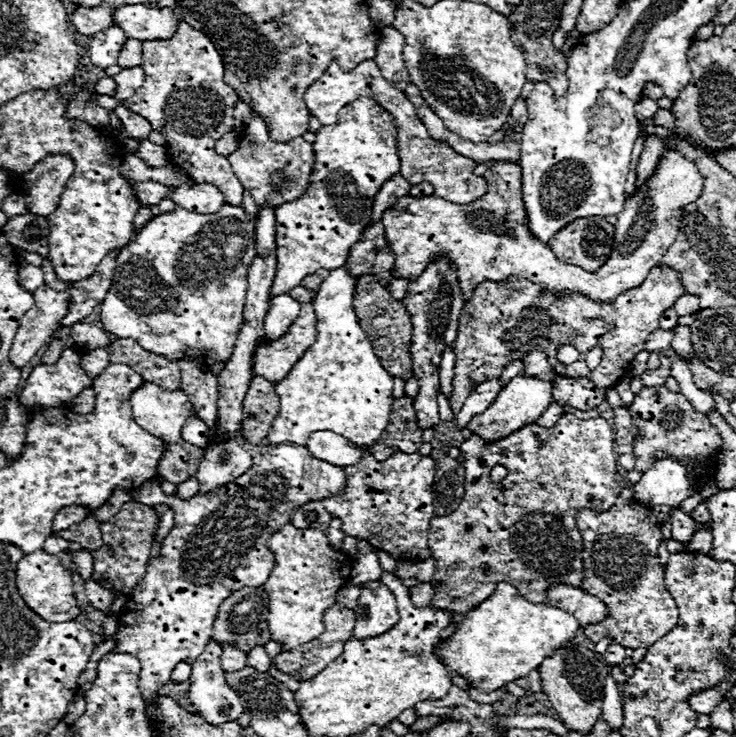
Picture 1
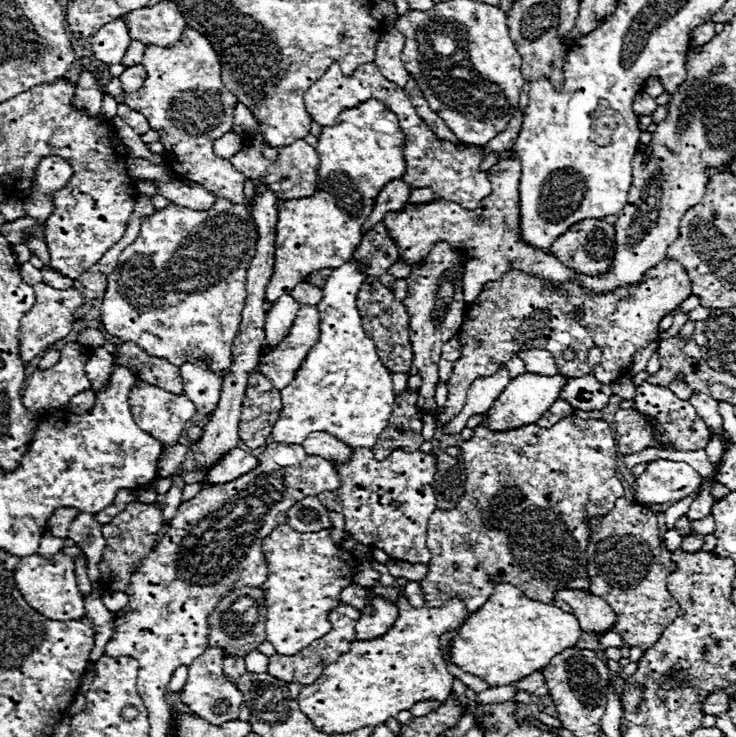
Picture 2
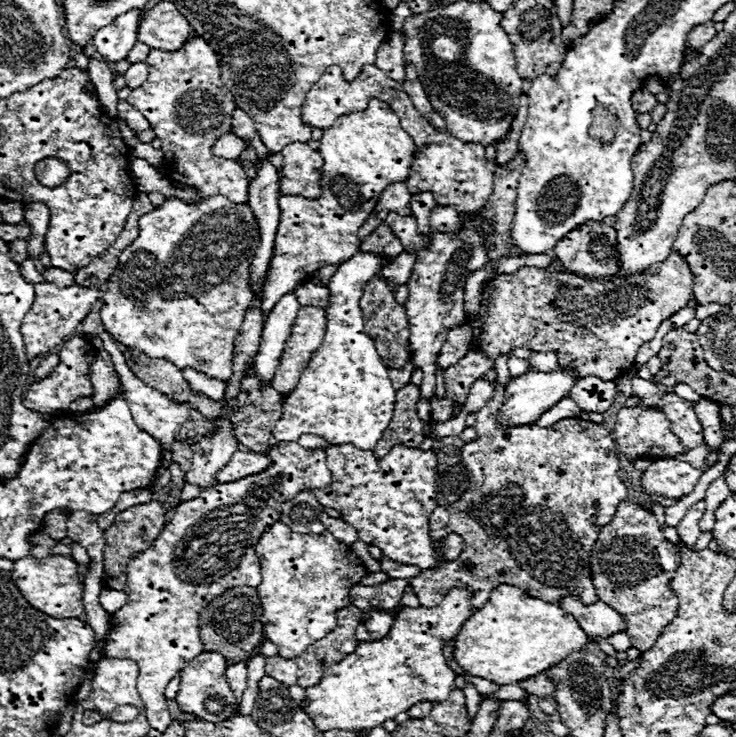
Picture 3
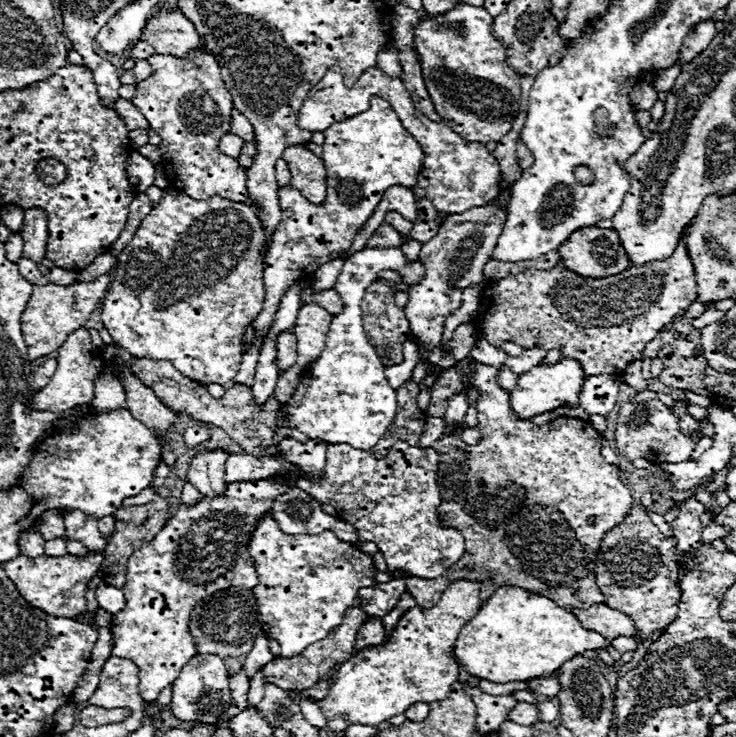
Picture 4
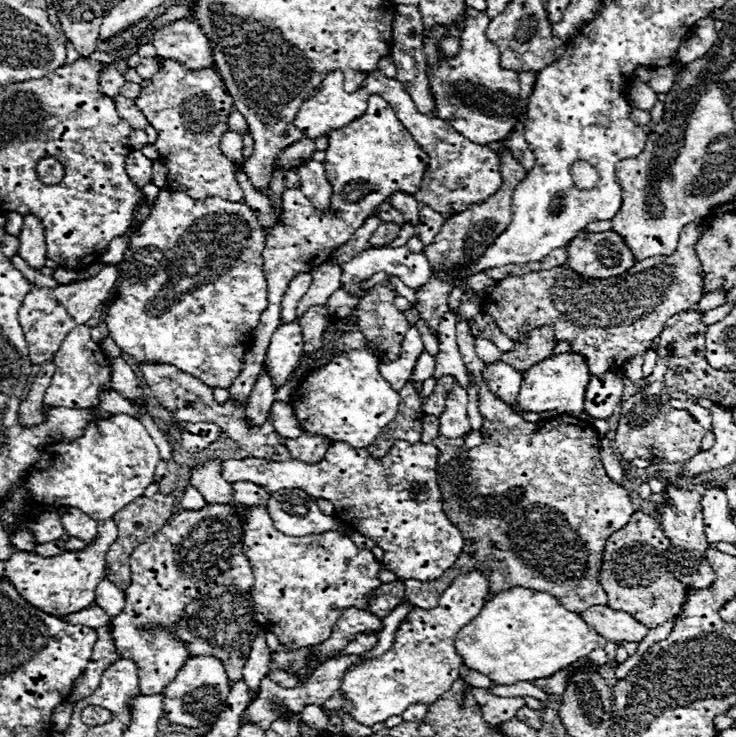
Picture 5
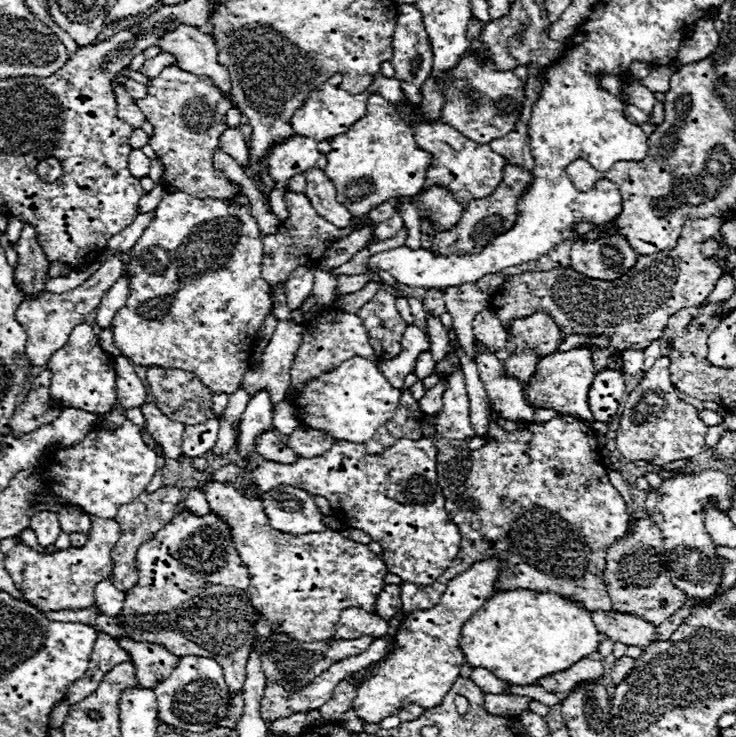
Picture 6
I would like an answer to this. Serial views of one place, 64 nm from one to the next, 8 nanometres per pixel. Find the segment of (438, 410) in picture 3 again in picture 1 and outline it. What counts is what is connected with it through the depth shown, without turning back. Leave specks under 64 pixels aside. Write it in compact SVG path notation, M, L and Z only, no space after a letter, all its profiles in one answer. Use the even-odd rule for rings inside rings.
M654 266L640 286L630 288L608 302L594 302L582 294L554 296L520 276L510 276L504 282L482 282L474 296L464 304L458 338L454 342L456 364L450 398L452 412L460 412L472 390L472 382L480 384L498 378L510 360L522 360L524 354L532 350L546 352L550 364L560 376L592 378L596 386L614 386L616 380L628 374L634 356L646 348L648 336L658 330L662 312L672 308L682 294L686 294L686 288L682 286L680 274L670 266ZM564 344L570 344L580 352L576 364L560 364L556 360L556 352ZM594 346L600 346L604 352L602 364L588 370L584 356Z

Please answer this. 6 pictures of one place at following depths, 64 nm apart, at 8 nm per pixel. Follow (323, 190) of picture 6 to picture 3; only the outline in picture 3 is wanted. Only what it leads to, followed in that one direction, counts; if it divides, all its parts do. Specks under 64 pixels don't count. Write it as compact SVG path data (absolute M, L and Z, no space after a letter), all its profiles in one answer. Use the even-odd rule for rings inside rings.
M304 142L290 144L292 150L284 150L284 168L280 178L282 194L296 194L310 200L322 194L322 156Z

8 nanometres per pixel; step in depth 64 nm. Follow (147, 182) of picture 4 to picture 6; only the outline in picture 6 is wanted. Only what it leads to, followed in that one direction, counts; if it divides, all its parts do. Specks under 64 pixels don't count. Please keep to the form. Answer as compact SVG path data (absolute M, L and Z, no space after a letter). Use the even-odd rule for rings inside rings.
M132 150L130 158L128 158L128 168L136 178L148 176L148 168L150 168L150 158L142 152L142 150Z

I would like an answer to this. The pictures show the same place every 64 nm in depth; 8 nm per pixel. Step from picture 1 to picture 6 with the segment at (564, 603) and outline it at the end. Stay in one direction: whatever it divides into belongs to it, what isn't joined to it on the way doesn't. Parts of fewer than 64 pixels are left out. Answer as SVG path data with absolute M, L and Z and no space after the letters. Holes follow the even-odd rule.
M592 612L598 632L604 632L612 642L622 642L626 646L646 648L656 642L656 626L644 618L622 614L622 612Z

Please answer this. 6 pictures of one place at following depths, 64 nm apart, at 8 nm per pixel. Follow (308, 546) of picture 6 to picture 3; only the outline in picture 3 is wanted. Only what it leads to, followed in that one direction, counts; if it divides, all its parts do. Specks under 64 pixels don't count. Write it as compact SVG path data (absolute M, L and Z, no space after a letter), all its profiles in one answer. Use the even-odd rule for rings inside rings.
M222 418L220 422L216 422L216 426L220 428L220 432L202 438L198 444L190 446L194 456L192 456L192 466L186 472L184 480L186 484L196 484L202 490L214 488L218 484L216 474L224 468L224 464L228 464L230 456L238 450L238 442L236 438L232 438L230 420ZM276 522L268 528L266 534L260 536L256 544L256 554L260 558L260 574L264 582L256 588L262 604L262 622L266 640L274 642L280 650L282 658L296 658L302 654L312 642L324 638L328 632L336 628L336 612L344 606L352 606L350 588L360 584L362 576L368 574L364 562L354 554L348 544L340 544L330 532L322 534L296 534L288 530L282 522Z

